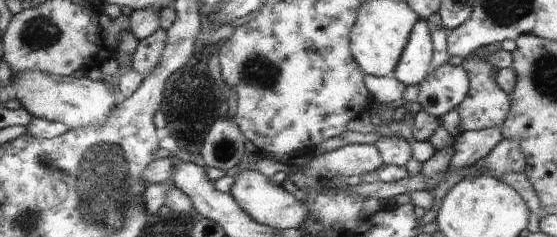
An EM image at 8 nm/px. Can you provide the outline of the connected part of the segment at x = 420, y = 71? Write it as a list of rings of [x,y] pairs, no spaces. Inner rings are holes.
[[[419,20],[393,76],[405,87],[419,86],[430,75],[433,37],[427,21]]]

